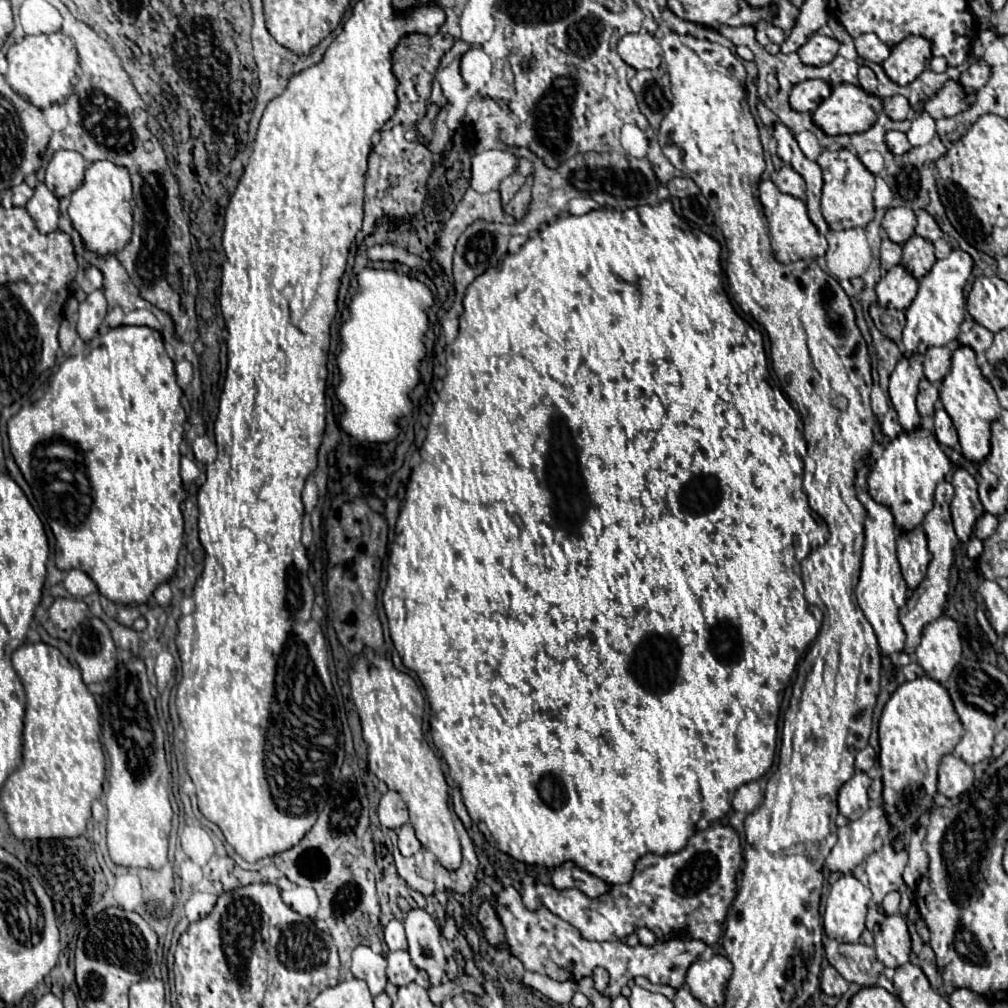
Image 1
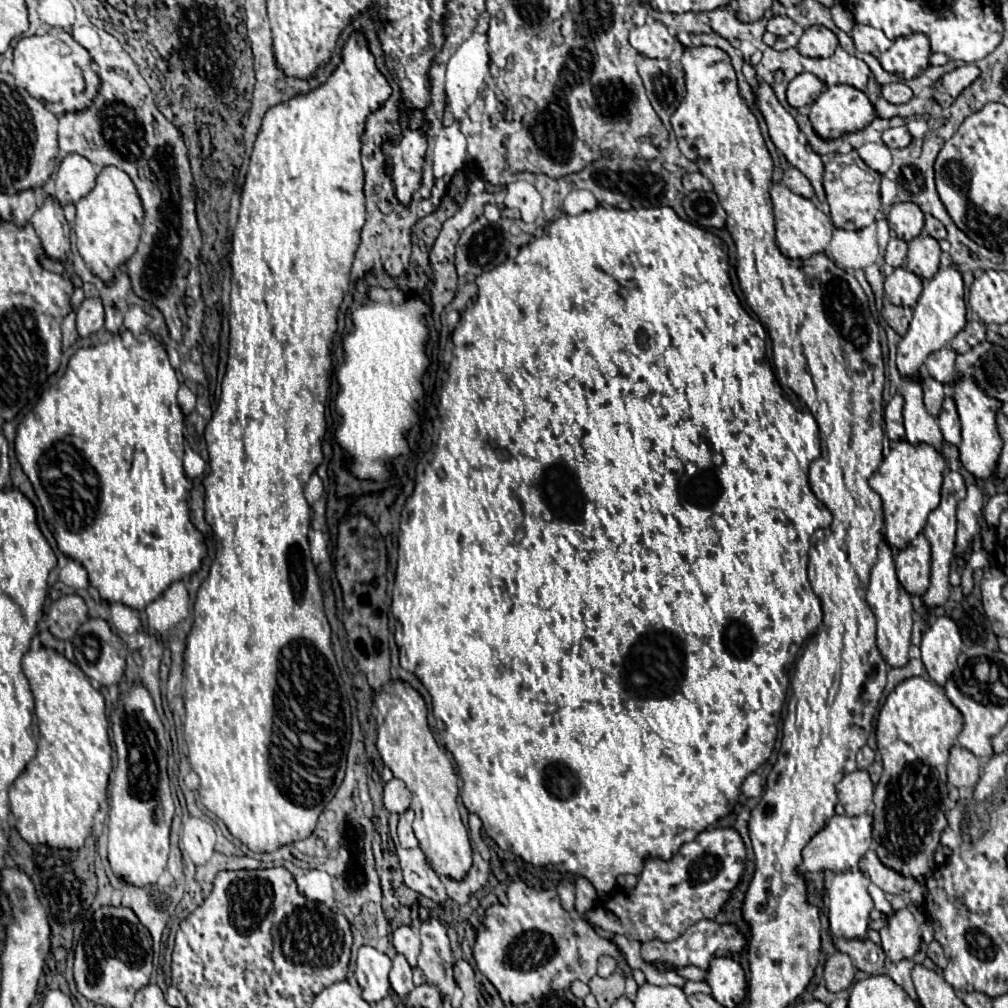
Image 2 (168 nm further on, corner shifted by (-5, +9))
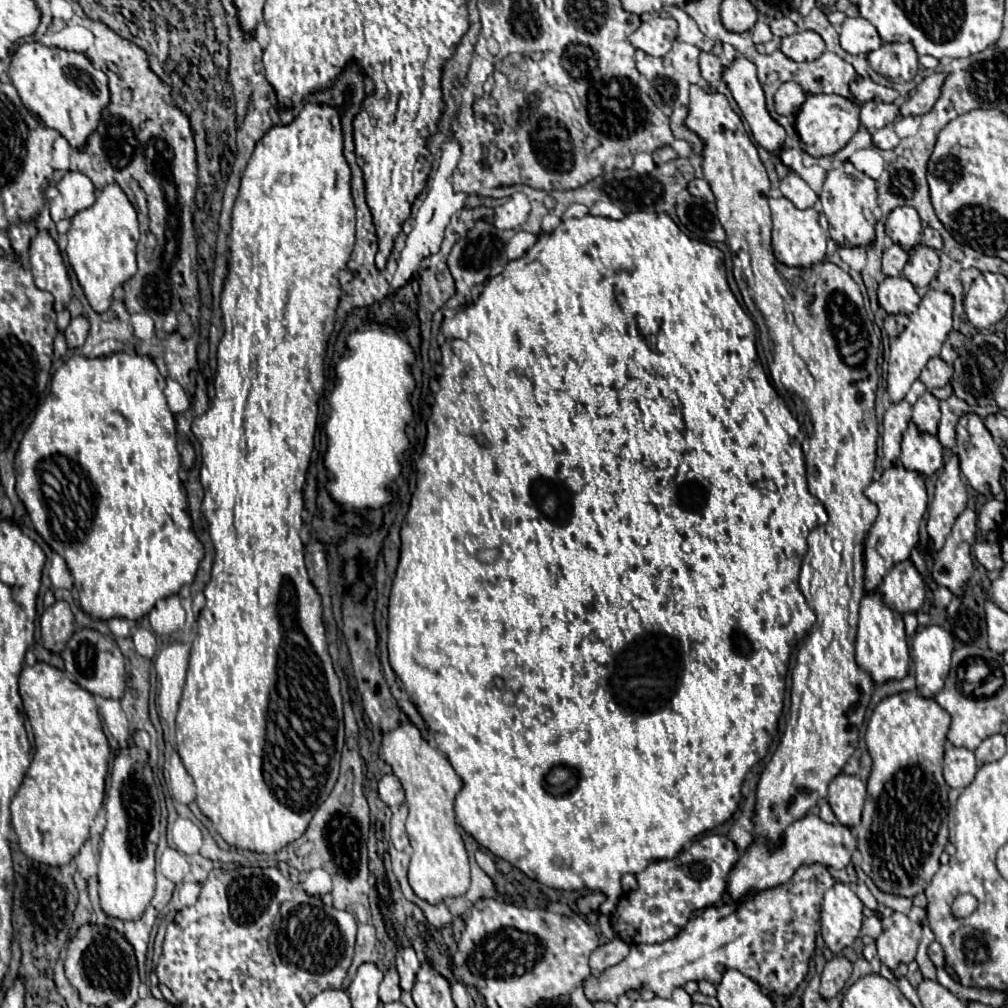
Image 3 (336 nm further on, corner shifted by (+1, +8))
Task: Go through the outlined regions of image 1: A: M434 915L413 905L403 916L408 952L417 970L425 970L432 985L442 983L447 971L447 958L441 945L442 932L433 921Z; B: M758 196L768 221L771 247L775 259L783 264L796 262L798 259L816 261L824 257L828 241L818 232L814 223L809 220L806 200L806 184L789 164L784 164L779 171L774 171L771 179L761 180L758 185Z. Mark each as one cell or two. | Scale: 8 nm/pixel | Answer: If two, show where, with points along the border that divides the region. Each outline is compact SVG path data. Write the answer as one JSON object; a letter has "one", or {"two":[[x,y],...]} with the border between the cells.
{"A":"one","B":{"two":[[770,179],[783,192],[803,200]]}}

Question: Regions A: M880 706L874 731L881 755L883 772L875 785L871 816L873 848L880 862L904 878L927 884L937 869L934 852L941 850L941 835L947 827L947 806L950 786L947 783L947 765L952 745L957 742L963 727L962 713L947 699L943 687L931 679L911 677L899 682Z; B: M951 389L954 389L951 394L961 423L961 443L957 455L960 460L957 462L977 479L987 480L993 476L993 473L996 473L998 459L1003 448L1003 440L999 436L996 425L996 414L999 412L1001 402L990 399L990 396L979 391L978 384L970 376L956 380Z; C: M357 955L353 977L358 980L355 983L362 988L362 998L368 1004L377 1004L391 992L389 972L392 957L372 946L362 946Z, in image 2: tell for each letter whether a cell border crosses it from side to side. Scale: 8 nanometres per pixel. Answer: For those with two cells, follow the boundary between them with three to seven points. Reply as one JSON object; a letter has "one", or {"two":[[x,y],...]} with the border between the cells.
{"A":"one","B":"one","C":"one"}

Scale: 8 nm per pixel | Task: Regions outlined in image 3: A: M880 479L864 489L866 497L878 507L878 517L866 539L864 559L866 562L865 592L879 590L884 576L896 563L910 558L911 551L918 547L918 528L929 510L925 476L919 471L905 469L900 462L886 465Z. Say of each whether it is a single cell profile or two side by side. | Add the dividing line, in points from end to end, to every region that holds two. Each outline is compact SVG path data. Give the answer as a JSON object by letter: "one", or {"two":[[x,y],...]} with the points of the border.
{"A":"one"}

